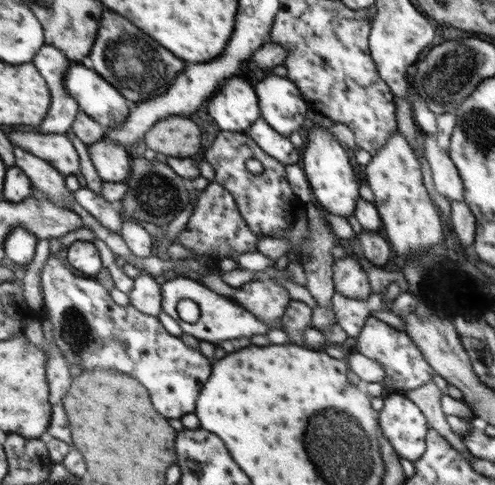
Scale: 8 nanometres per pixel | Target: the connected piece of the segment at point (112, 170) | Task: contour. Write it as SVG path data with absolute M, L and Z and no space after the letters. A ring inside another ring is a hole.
M104 137L94 144L87 145L87 149L94 168L103 181L122 183L132 174L125 146Z

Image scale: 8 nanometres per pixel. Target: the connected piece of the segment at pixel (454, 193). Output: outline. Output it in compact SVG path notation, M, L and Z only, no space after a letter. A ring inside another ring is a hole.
M423 131L422 134L424 136L422 145L425 147L423 155L430 164L434 186L438 191L438 195L449 200L449 203L454 203L454 200L463 203L464 185L460 173L448 152L438 146L435 135Z

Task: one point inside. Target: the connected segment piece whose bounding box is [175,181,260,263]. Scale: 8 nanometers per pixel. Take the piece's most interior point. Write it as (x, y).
(216, 227)

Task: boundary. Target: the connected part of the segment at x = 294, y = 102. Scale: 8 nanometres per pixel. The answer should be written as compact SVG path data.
M270 70L261 74L255 84L260 99L261 118L282 136L289 138L292 132L300 130L309 106L290 79Z

